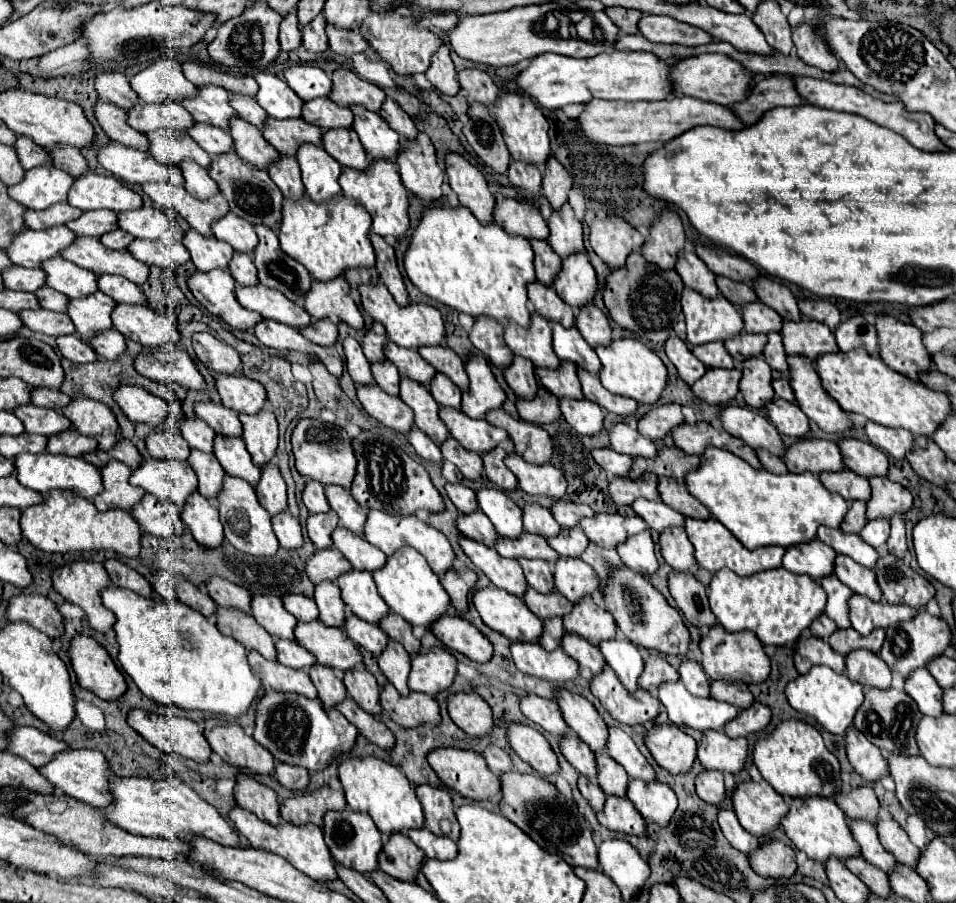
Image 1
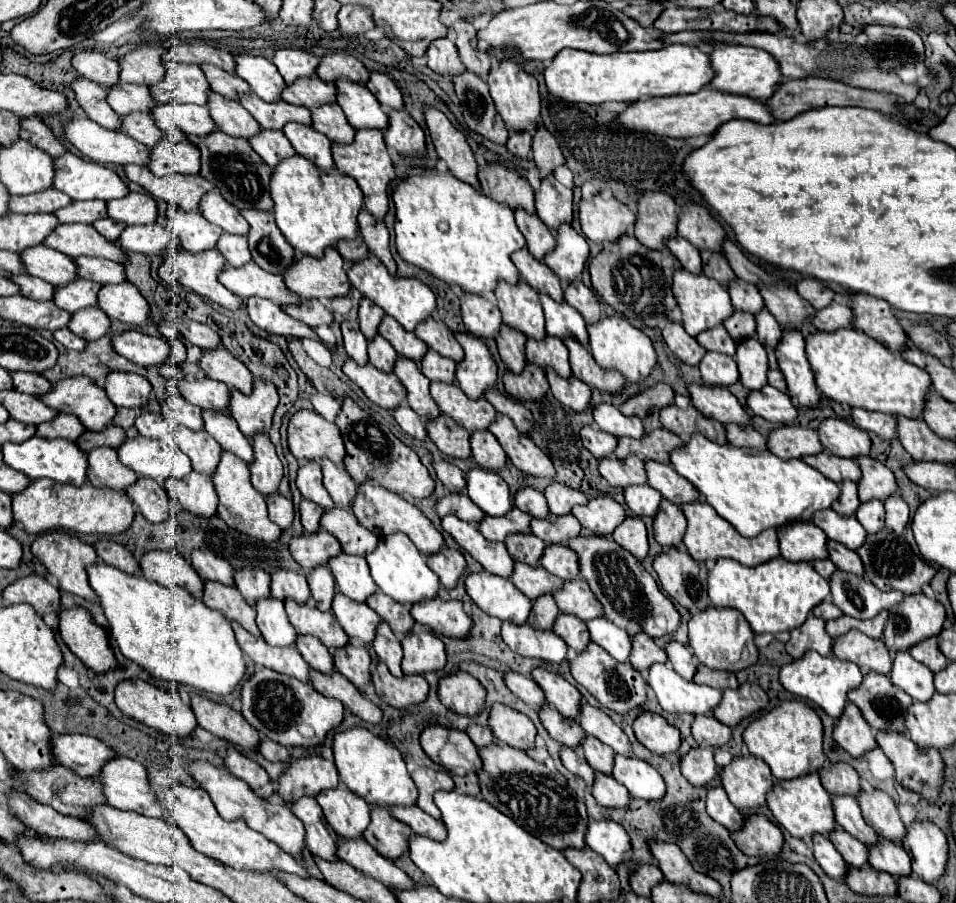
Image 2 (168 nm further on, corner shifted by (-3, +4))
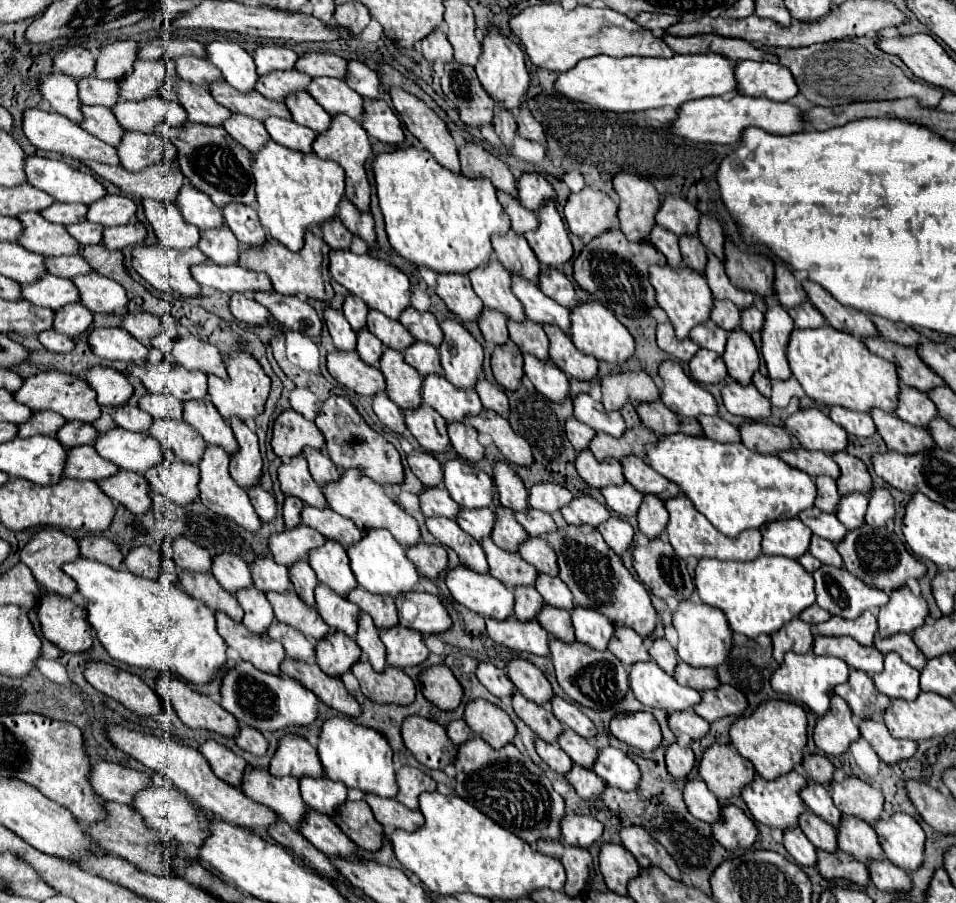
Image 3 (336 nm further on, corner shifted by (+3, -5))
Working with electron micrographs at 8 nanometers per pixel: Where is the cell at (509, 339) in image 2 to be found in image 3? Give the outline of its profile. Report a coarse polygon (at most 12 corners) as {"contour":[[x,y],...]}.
{"contour":[[482,309],[478,327],[490,345],[508,341],[506,317]]}

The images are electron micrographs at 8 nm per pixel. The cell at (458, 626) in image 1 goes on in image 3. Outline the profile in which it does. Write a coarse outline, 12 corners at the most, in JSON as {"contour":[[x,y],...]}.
{"contour":[[430,593],[396,597],[400,625],[442,633],[452,621]]}

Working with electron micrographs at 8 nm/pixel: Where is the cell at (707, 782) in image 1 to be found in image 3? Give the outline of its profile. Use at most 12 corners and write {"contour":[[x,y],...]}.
{"contour":[[666,747],[668,773],[686,779],[696,759],[690,747]]}

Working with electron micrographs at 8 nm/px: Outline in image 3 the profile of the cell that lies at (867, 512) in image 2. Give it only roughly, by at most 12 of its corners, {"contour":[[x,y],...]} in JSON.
{"contour":[[862,493],[840,497],[836,517],[846,529],[864,523],[868,499]]}

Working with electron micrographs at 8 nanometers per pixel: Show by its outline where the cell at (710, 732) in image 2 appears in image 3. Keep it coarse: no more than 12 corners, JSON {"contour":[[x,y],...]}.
{"contour":[[692,709],[670,713],[668,727],[684,731],[694,741],[710,729]]}

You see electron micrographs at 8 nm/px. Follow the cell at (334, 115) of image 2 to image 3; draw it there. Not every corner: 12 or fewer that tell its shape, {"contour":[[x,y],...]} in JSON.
{"contour":[[306,91],[288,93],[292,119],[314,133],[330,125],[328,113]]}

